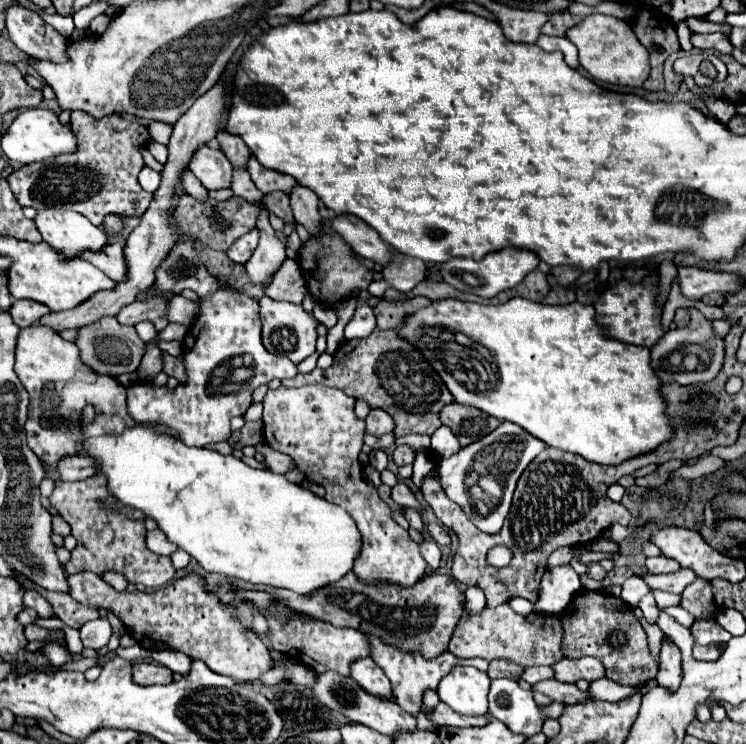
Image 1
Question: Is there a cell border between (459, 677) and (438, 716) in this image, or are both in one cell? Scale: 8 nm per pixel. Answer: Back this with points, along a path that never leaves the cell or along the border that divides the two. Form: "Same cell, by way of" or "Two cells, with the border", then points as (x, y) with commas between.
Two cells, with the border (441, 701), (448, 704), (448, 706), (450, 706), (450, 708), (452, 708), (454, 712), (457, 712), (462, 716), (478, 717), (488, 715)

